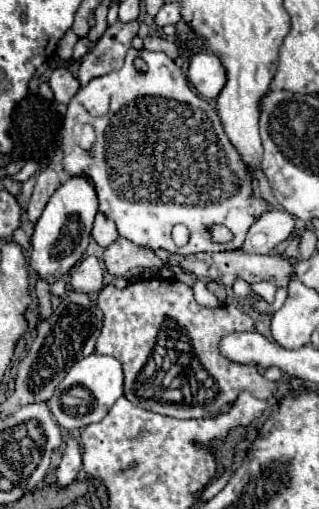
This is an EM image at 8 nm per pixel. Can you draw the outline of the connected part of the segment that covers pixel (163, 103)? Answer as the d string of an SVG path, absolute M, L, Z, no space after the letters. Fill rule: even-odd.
M131 47L127 51L125 65L109 75L99 77L99 81L103 81L103 85L111 95L109 111L101 117L93 117L83 107L83 103L79 103L77 97L71 99L65 113L65 127L63 127L65 135L61 143L63 165L69 175L85 173L93 181L99 197L99 211L115 221L119 235L133 241L135 245L149 247L149 249L167 249L179 255L189 255L197 251L235 251L243 247L249 227L263 213L267 213L271 205L263 197L255 195L253 175L249 167L243 163L239 151L225 135L217 111L205 101L205 97L193 93L185 73L165 53ZM135 57L145 59L147 71L139 73L133 67ZM77 123L93 125L97 141L91 147L91 151L81 149L73 141L73 135L67 127L73 127ZM177 223L189 227L189 243L185 247L173 245L171 229ZM213 225L227 227L233 233L233 241L225 245L211 241L209 229Z

